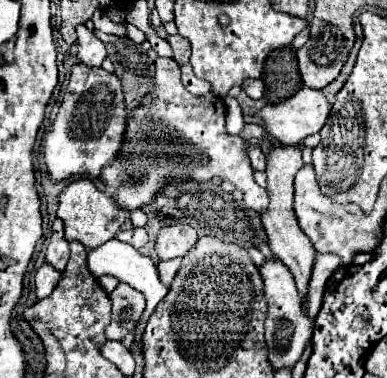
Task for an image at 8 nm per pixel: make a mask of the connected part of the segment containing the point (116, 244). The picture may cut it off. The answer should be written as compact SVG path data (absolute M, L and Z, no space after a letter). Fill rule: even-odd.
M111 238L111 240L107 240L105 244L89 250L87 264L89 264L91 274L95 274L97 278L103 276L103 274L111 274L111 276L117 276L121 282L125 282L125 284L129 284L129 286L133 286L133 288L137 288L139 292L145 294L145 298L147 298L147 308L145 308L141 320L139 320L139 324L137 324L137 328L135 328L135 344L141 348L143 328L145 328L147 320L149 320L149 317L153 314L155 306L165 298L165 292L169 290L167 286L163 286L163 284L159 282L155 264L153 264L147 256L143 256L139 250L135 250L133 246L129 246L129 244L125 244L125 242L117 240L117 238Z

